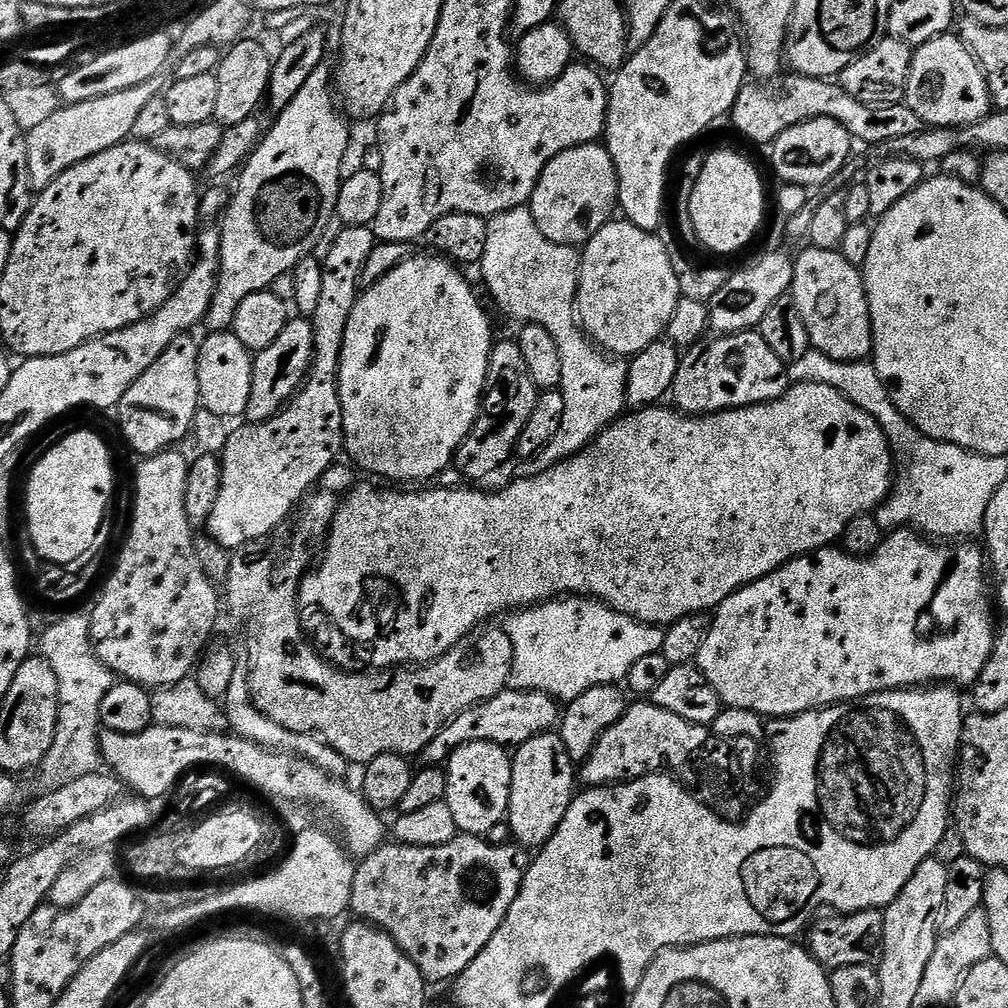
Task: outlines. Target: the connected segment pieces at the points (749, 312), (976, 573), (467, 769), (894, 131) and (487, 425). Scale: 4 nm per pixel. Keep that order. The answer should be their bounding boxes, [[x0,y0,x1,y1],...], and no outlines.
[[708,252,794,336],[694,527,997,718],[446,742,512,837],[730,74,922,146],[455,339,538,482]]

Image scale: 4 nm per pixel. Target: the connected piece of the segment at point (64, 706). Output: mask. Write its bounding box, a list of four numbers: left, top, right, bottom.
[38,613,116,790]

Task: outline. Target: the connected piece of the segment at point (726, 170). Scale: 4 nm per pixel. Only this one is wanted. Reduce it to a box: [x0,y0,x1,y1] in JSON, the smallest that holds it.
[688,152,764,252]

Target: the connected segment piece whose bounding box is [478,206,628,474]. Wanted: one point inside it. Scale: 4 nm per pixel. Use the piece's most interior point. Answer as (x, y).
(531, 279)

